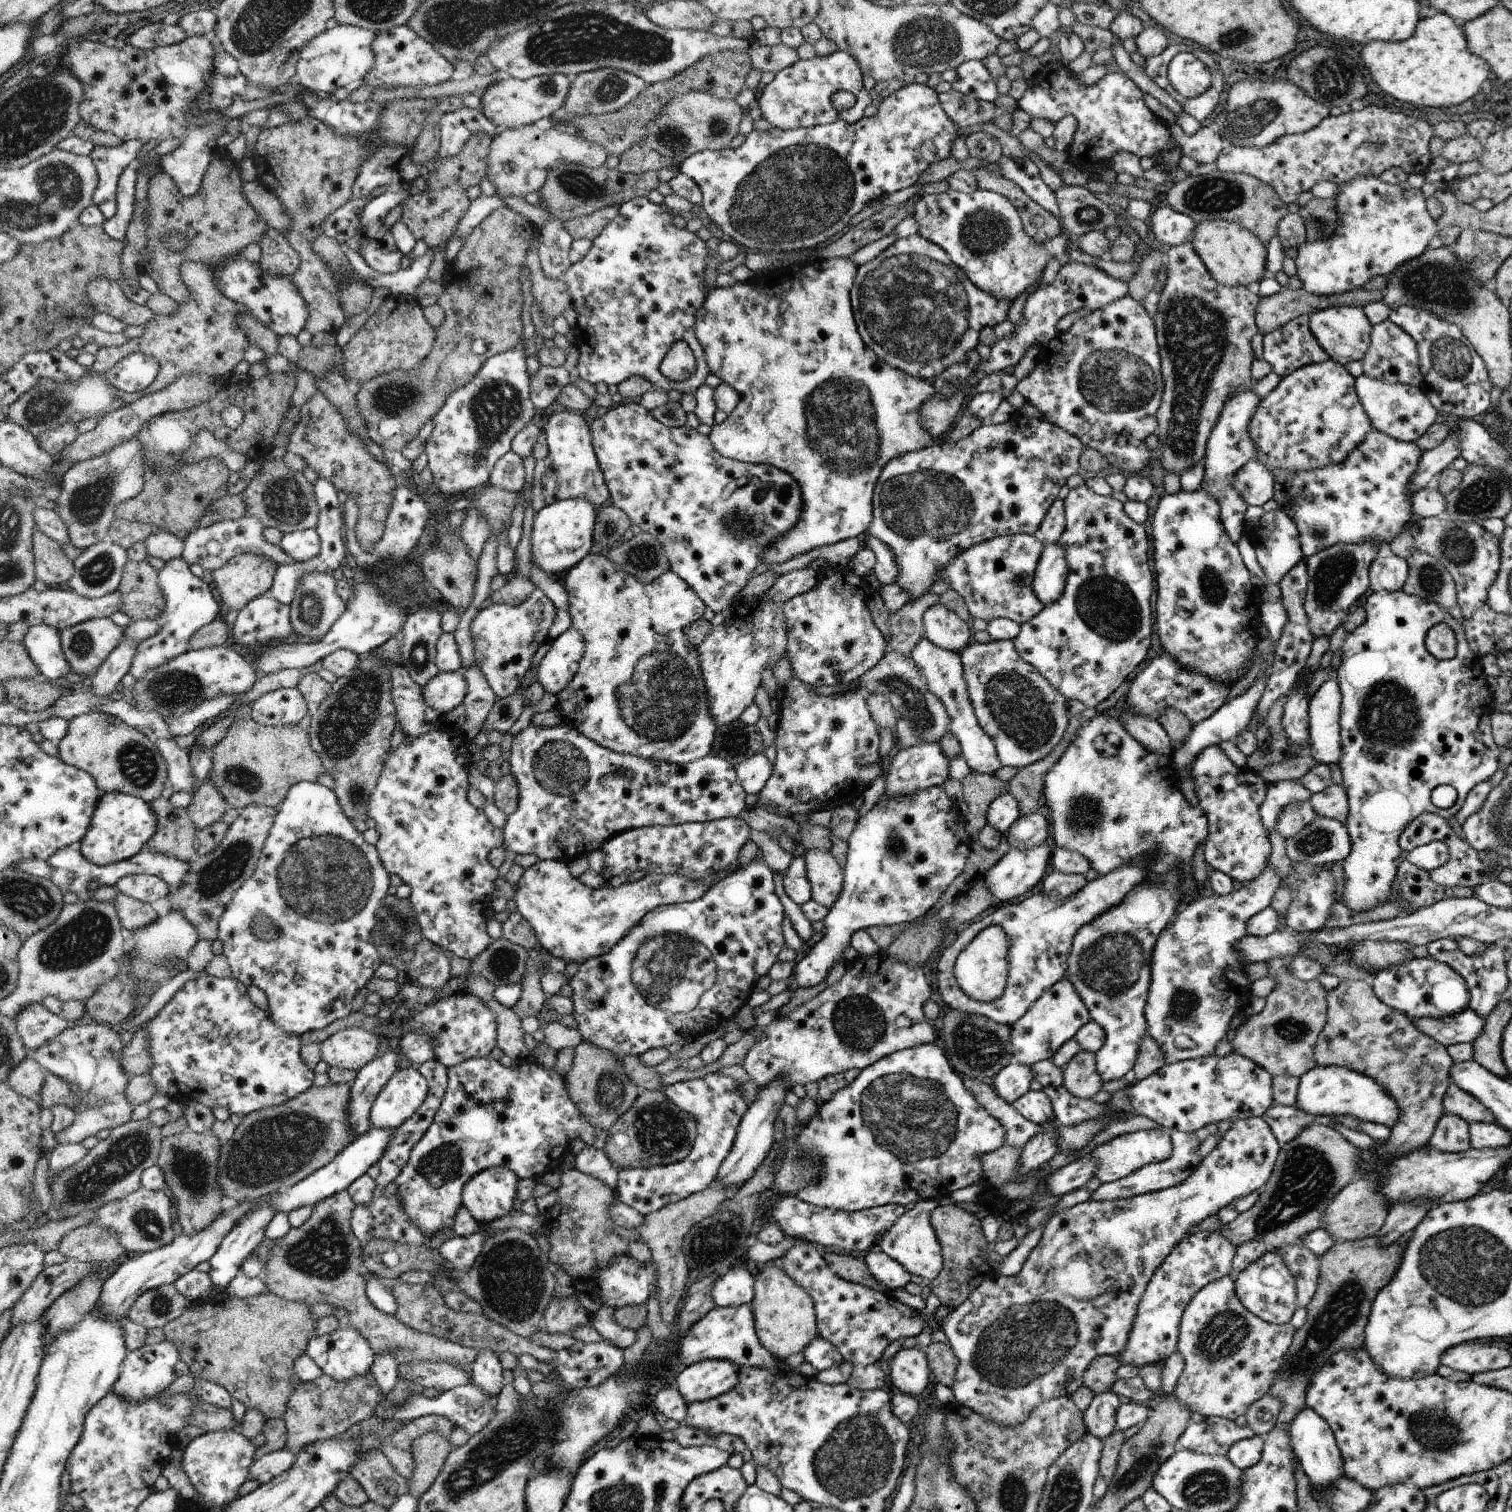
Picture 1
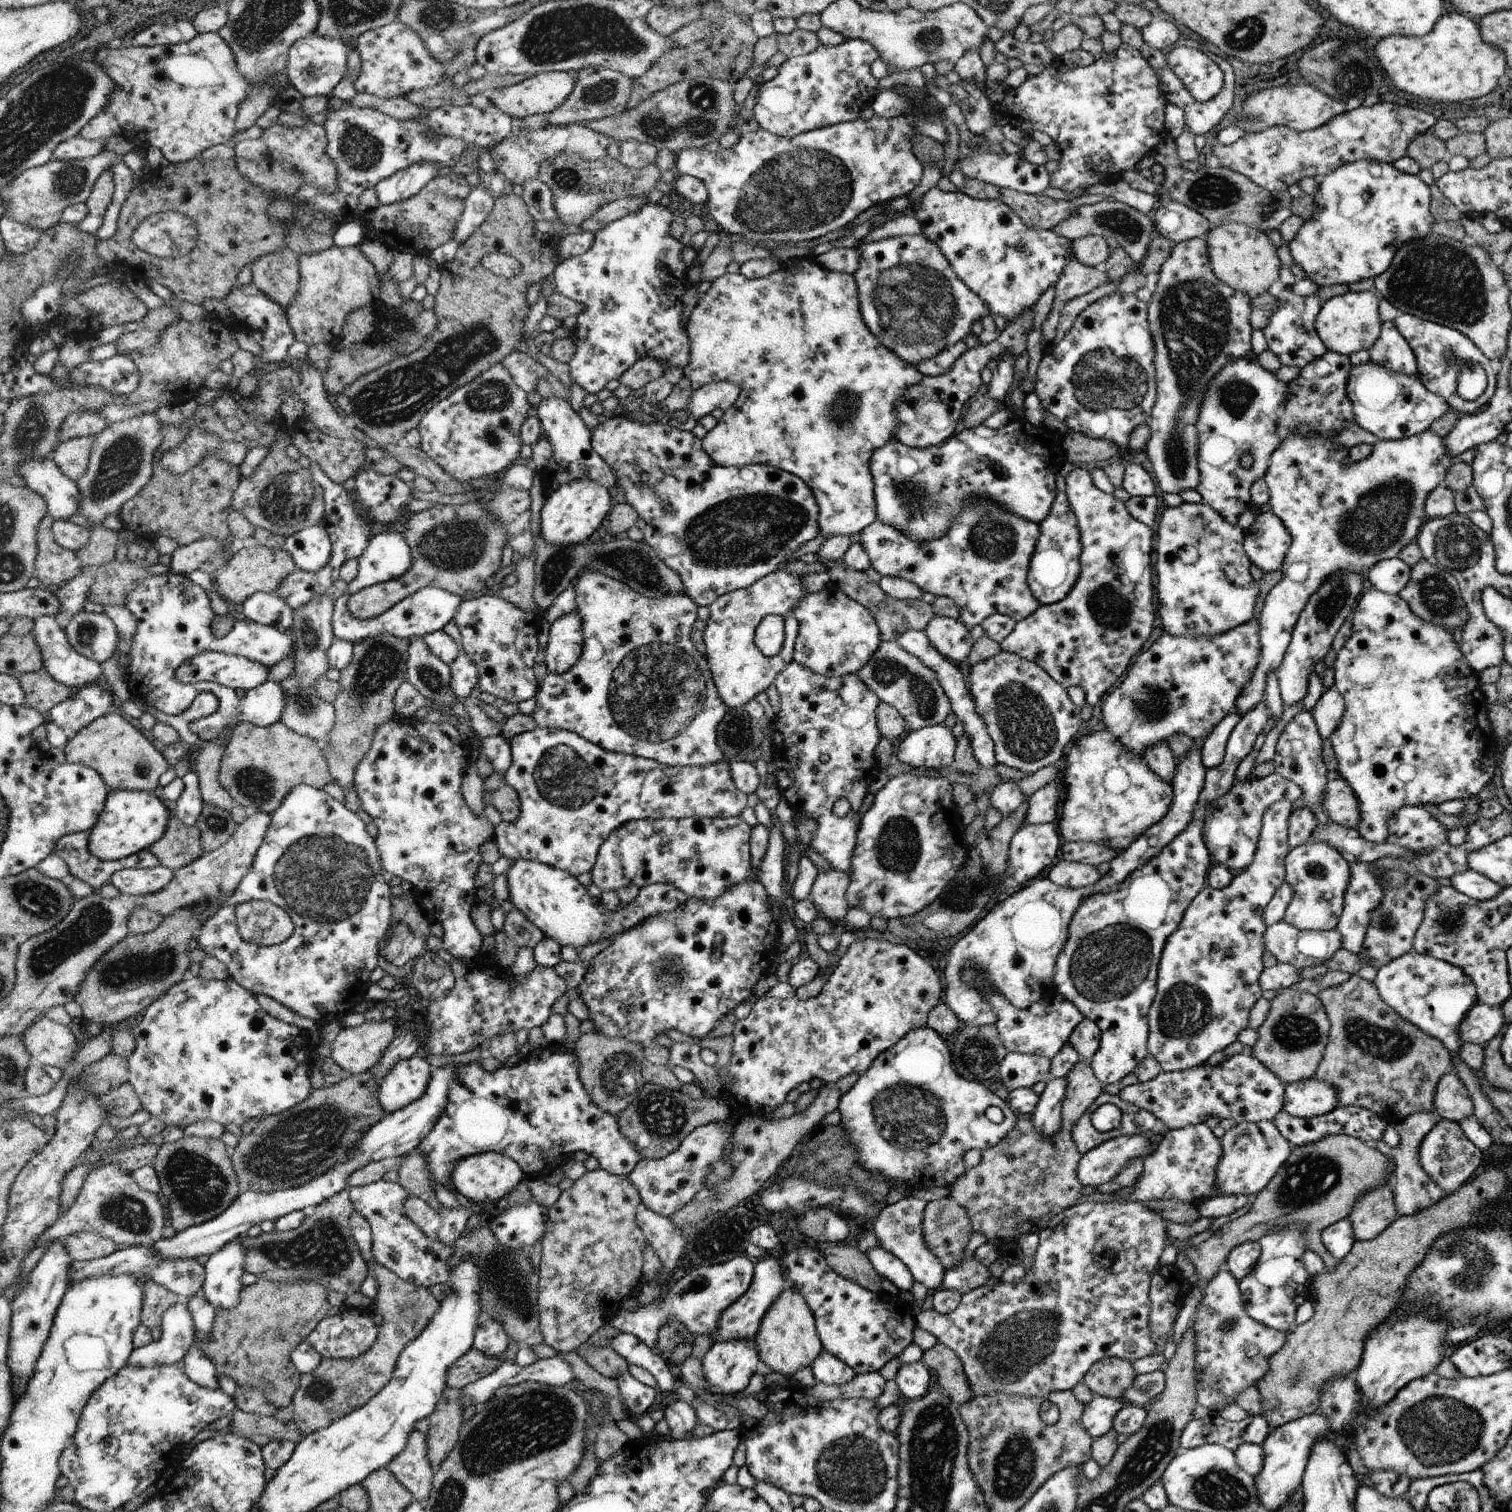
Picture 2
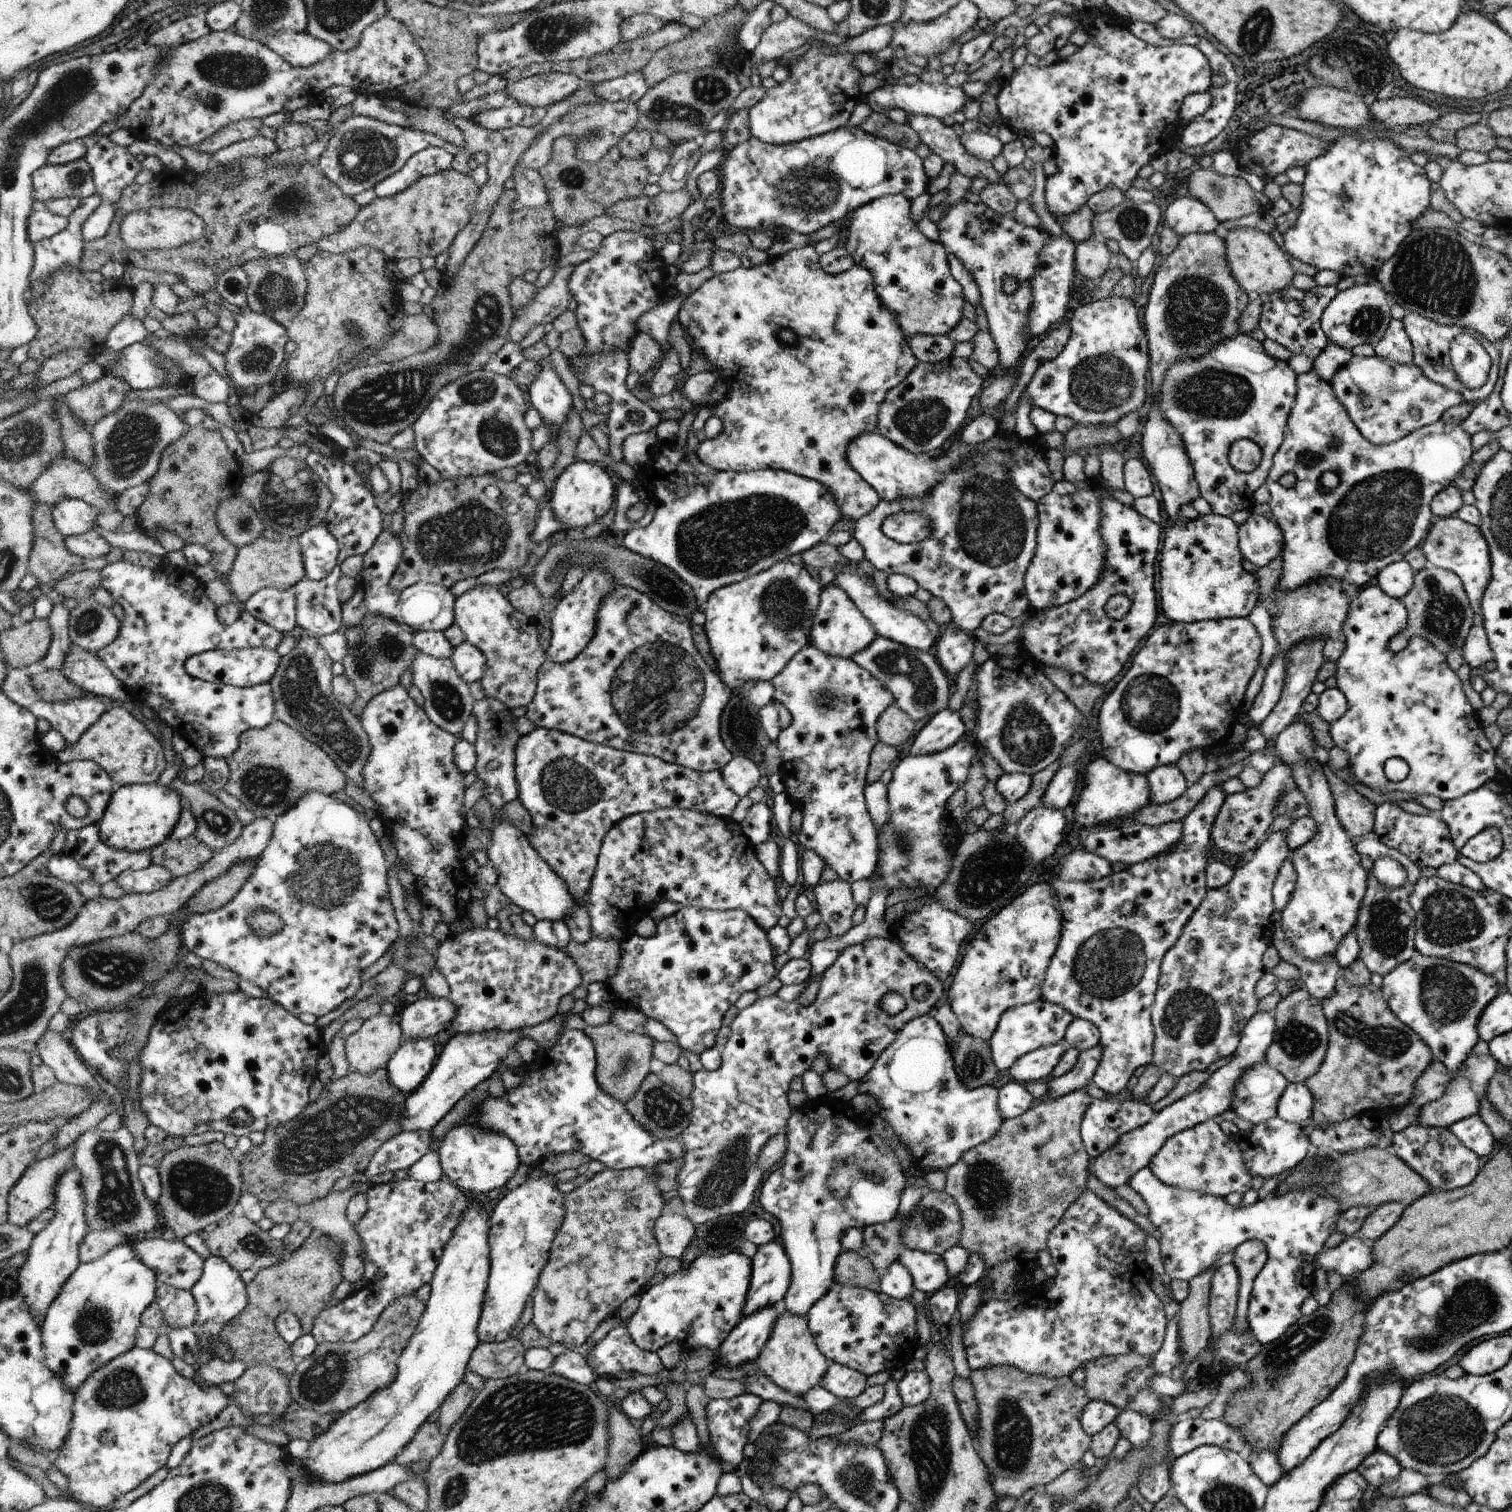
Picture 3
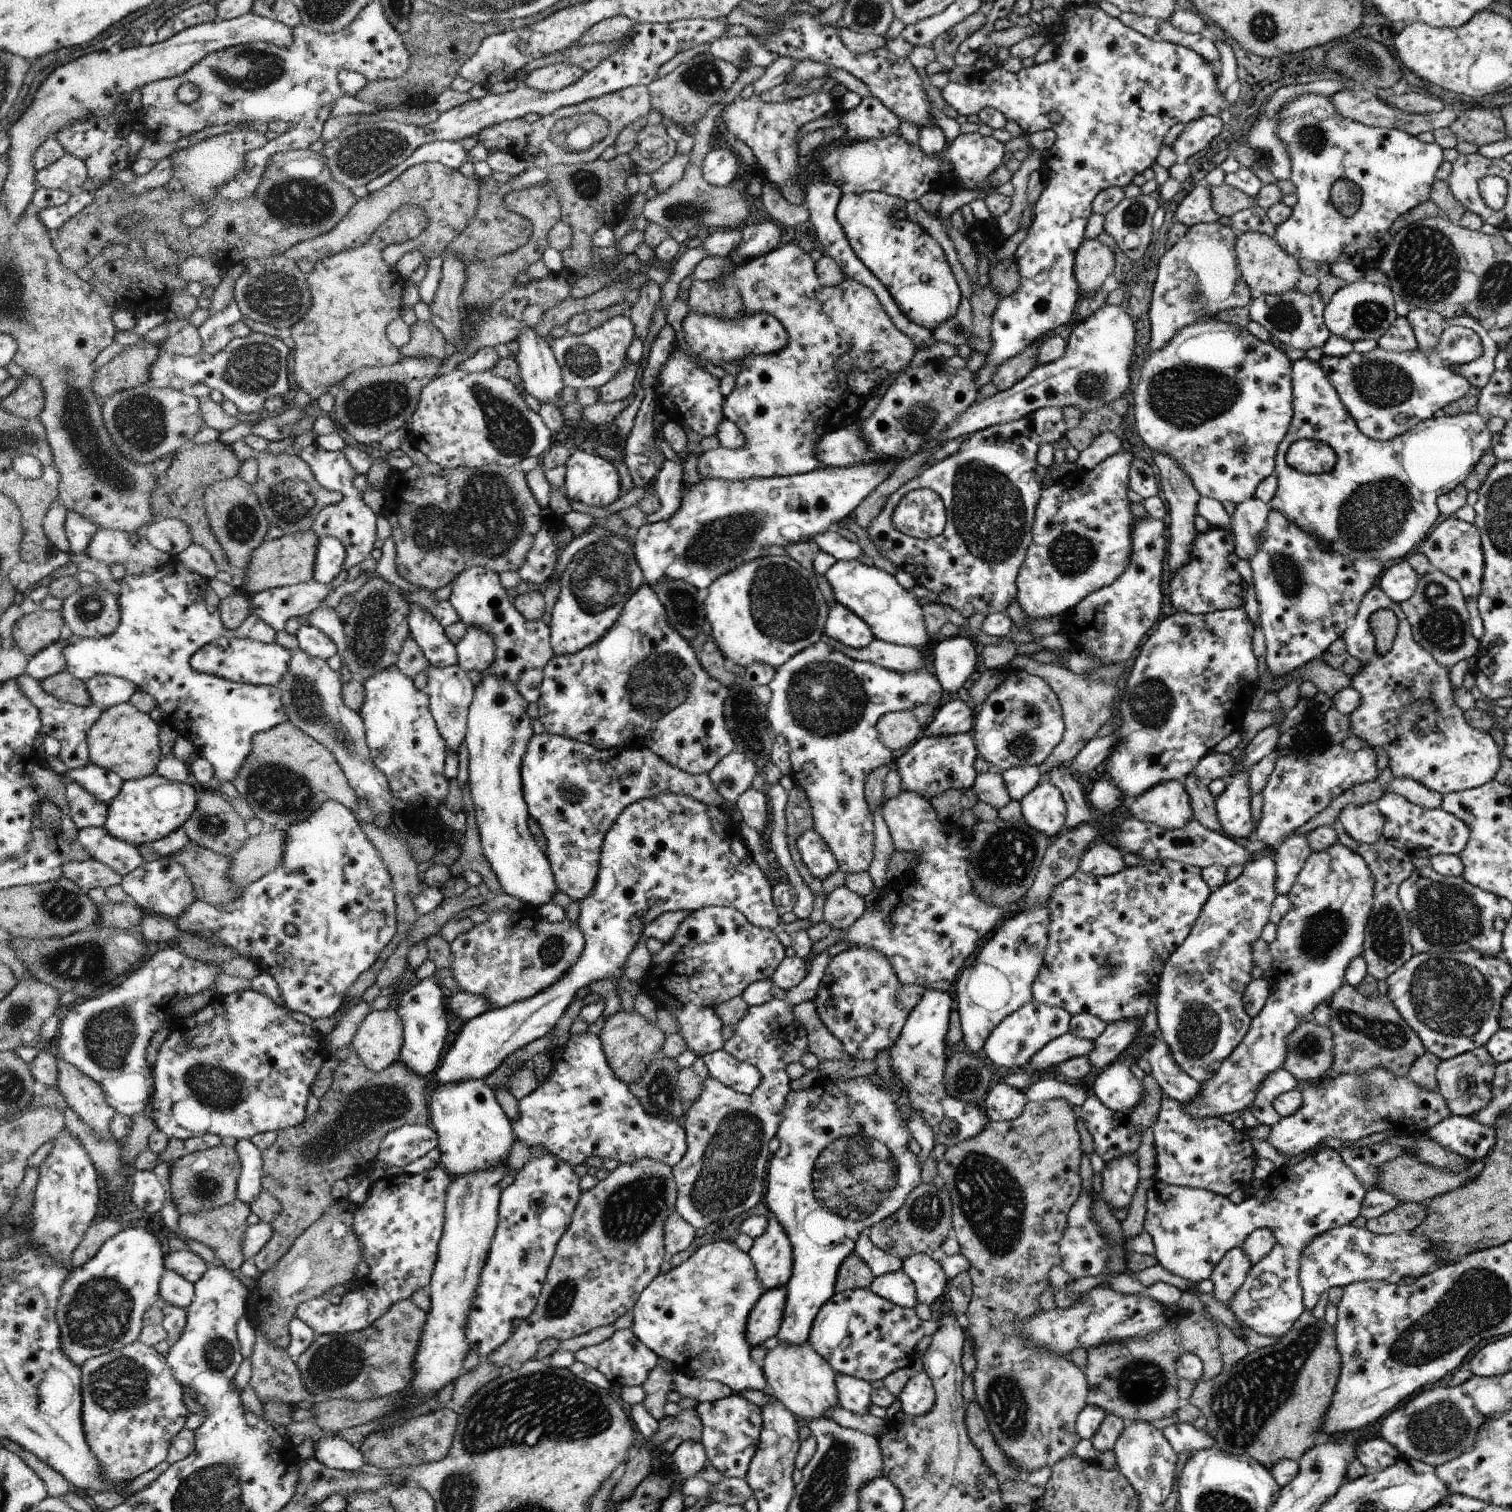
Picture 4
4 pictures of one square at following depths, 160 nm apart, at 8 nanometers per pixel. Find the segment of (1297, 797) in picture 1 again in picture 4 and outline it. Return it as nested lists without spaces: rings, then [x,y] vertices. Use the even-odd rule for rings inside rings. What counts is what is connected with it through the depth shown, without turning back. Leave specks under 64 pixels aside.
[[[1262,856],[1247,864],[1234,882],[1228,882],[1210,894],[1190,934],[1162,969],[1156,996],[1158,1032],[1180,1069],[1201,1082],[1210,1080],[1220,1070],[1224,1060],[1234,1052],[1250,1029],[1251,1018],[1244,1012],[1242,996],[1253,980],[1252,944],[1261,938],[1262,929],[1270,922],[1272,903],[1277,896],[1275,880],[1276,862],[1272,858]]]

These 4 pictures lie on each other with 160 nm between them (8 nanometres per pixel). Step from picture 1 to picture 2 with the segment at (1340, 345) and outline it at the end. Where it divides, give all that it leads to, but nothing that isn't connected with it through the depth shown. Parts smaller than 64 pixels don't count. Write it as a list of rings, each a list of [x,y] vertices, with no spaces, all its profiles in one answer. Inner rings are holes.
[[[1350,292],[1330,298],[1326,301],[1316,320],[1314,329],[1327,350],[1350,357],[1358,350],[1369,350],[1380,338],[1381,324],[1379,317],[1380,299],[1373,292]]]

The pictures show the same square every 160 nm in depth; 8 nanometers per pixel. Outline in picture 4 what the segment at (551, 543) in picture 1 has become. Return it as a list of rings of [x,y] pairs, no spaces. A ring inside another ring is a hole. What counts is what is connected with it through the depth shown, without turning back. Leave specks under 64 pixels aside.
[[[573,449],[566,462],[563,491],[570,501],[591,507],[606,507],[622,496],[619,469],[610,460]]]

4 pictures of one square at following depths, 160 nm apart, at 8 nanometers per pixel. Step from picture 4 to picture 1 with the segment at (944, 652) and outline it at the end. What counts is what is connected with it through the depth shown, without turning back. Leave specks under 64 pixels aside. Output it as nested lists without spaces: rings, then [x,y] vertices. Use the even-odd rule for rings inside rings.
[[[941,603],[928,608],[923,626],[924,637],[929,642],[951,652],[962,652],[970,642],[970,626],[958,613],[951,612]]]

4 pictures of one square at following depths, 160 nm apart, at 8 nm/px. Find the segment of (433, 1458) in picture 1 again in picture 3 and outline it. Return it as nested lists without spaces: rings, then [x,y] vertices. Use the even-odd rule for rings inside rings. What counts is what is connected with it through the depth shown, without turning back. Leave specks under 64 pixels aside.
[[[461,1383],[444,1400],[440,1408],[440,1418],[438,1418],[437,1422],[446,1434],[464,1415],[466,1408],[471,1407],[472,1400],[474,1400],[475,1396],[476,1392],[471,1386],[466,1383]]]

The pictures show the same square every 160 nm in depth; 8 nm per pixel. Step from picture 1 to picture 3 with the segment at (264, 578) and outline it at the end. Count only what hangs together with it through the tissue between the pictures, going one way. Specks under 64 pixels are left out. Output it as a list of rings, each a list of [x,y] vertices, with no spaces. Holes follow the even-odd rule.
[[[260,536],[256,541],[237,550],[233,565],[228,576],[228,588],[240,602],[244,603],[265,587],[291,588],[307,576],[303,549],[298,544],[298,538],[283,538],[280,542],[274,542]]]

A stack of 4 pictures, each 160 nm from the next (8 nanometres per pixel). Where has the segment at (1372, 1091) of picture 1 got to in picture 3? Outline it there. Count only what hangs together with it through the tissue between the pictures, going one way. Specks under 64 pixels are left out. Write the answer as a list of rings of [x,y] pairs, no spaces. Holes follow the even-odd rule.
[[[1289,1083],[1278,1102],[1278,1117],[1286,1122],[1306,1122],[1311,1117],[1314,1098],[1304,1083]]]

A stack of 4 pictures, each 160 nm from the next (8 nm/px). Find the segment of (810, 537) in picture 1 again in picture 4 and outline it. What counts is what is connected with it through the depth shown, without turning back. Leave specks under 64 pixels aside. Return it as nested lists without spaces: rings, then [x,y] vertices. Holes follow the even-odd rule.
[[[786,244],[780,246],[775,251],[768,252],[768,255],[760,256],[756,260],[750,260],[748,264],[738,266],[726,280],[720,280],[720,284],[712,281],[693,280],[690,285],[688,294],[688,306],[690,310],[698,312],[698,314],[712,314],[716,318],[724,318],[724,320],[738,320],[746,314],[754,314],[754,312],[766,312],[772,314],[784,326],[788,334],[788,344],[775,354],[758,354],[758,356],[744,356],[740,360],[736,360],[740,364],[740,372],[736,375],[736,386],[727,398],[727,403],[723,406],[724,417],[734,422],[744,438],[746,438],[746,447],[739,449],[728,449],[724,447],[716,448],[716,450],[708,450],[703,452],[698,457],[698,473],[706,479],[719,479],[734,482],[744,482],[750,478],[772,478],[774,476],[792,476],[803,473],[812,472],[816,468],[823,468],[819,460],[816,460],[816,444],[820,440],[822,434],[831,432],[832,429],[837,429],[846,423],[847,419],[857,417],[860,410],[865,406],[867,401],[875,395],[878,388],[884,380],[892,378],[894,374],[901,374],[902,370],[910,364],[910,360],[914,358],[914,353],[917,351],[916,342],[908,337],[902,330],[896,328],[896,325],[888,316],[888,313],[880,304],[879,298],[872,289],[864,284],[858,284],[856,280],[845,278],[838,286],[824,286],[820,284],[819,276],[816,276],[815,263],[812,261],[811,254],[804,252],[798,244]]]

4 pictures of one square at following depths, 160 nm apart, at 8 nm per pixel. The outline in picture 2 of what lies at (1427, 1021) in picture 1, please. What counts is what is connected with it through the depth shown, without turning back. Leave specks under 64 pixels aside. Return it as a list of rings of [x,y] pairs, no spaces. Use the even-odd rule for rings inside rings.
[[[1477,1002],[1460,1024],[1460,1040],[1484,1046],[1496,1034],[1503,1034],[1508,1024],[1502,1006],[1488,1006]]]

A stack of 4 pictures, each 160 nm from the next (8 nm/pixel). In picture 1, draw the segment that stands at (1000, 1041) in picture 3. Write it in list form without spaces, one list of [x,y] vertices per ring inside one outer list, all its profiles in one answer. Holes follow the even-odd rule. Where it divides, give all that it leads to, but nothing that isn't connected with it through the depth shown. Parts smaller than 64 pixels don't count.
[[[992,925],[977,935],[975,941],[960,955],[954,964],[954,976],[968,997],[979,1002],[991,1002],[1003,994],[1009,972],[1009,945],[1005,931],[1000,926]],[[1065,976],[1059,983],[1044,991],[1040,999],[1031,1005],[1027,1015],[1010,1027],[1015,1049],[1014,1059],[1019,1064],[1028,1066],[1052,1059],[1068,1040],[1075,1039],[1075,1035],[1090,1022],[1091,1017],[1085,1003],[1080,999],[1068,976]]]

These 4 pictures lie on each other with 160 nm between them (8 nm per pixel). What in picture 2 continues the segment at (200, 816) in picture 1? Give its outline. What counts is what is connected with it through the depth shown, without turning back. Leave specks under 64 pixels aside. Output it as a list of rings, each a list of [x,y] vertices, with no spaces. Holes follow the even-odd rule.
[[[220,736],[218,740],[205,743],[195,760],[195,771],[199,777],[203,803],[232,811],[236,803],[231,794],[222,789],[218,781],[221,759],[228,742],[228,736]]]

